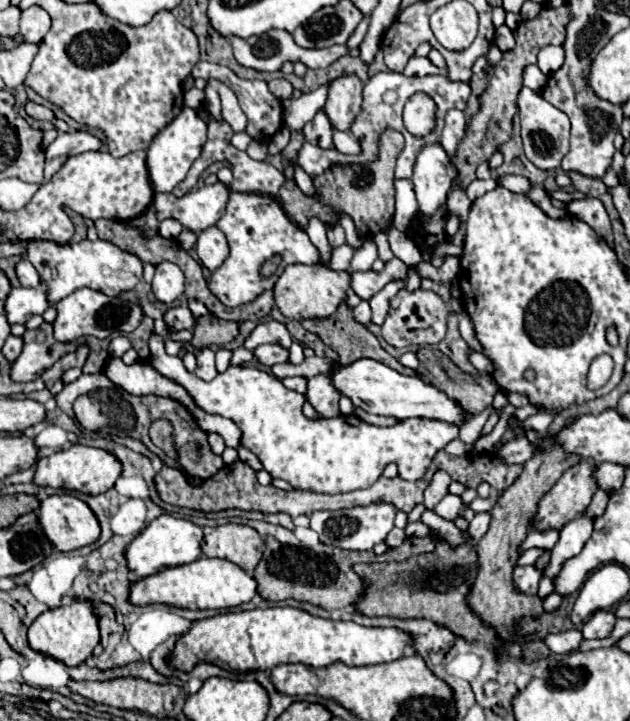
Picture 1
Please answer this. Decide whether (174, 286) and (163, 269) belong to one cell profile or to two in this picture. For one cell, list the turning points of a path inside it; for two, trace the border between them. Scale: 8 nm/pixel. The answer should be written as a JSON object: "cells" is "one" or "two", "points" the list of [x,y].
{"cells":"one","points":[[174,285]]}

